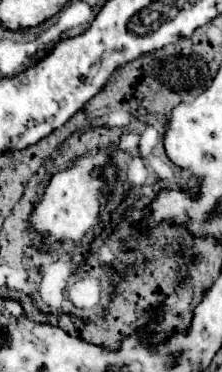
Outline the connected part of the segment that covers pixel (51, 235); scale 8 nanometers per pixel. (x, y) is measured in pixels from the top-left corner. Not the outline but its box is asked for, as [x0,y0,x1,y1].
[33,153,115,247]

